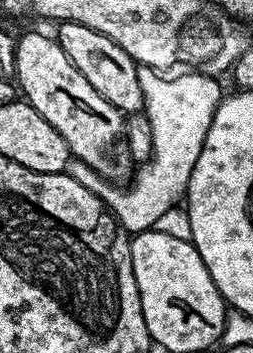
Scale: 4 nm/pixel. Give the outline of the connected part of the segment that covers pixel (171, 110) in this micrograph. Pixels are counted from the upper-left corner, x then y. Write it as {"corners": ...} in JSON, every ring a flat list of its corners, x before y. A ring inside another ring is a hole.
{"corners":[[149,68,141,71,144,110,150,119,154,153,149,162,143,162,137,167,129,185,123,188,108,182,95,170,77,160,70,161,64,171,72,176,72,180,76,180,76,184,84,184,88,192,95,194,110,209,119,226,131,235,136,235,141,230,155,229,161,223,158,221,177,202,179,205,183,201,192,168,196,168,196,160,200,160,200,148,204,148,204,136,208,136,212,116,224,97,224,89,222,90,218,83,221,81,217,77,197,72,179,74,182,75,175,82,169,82,159,71]]}

